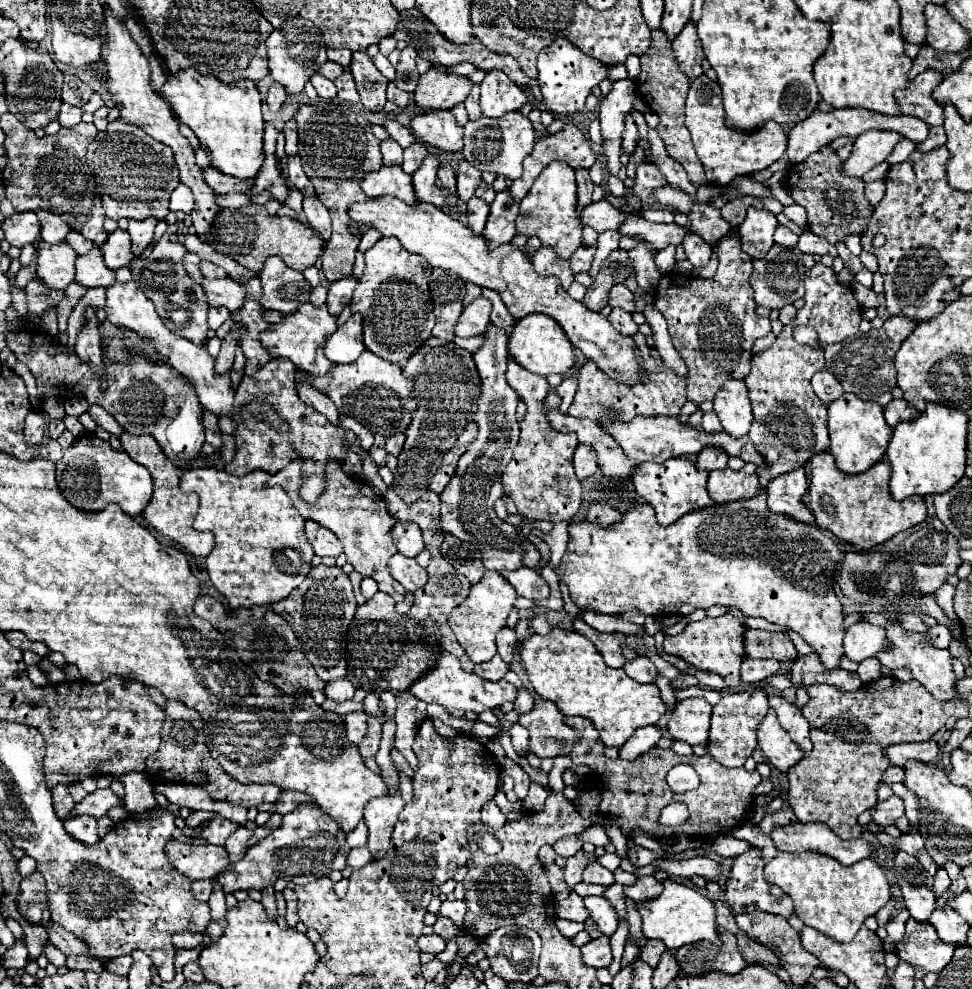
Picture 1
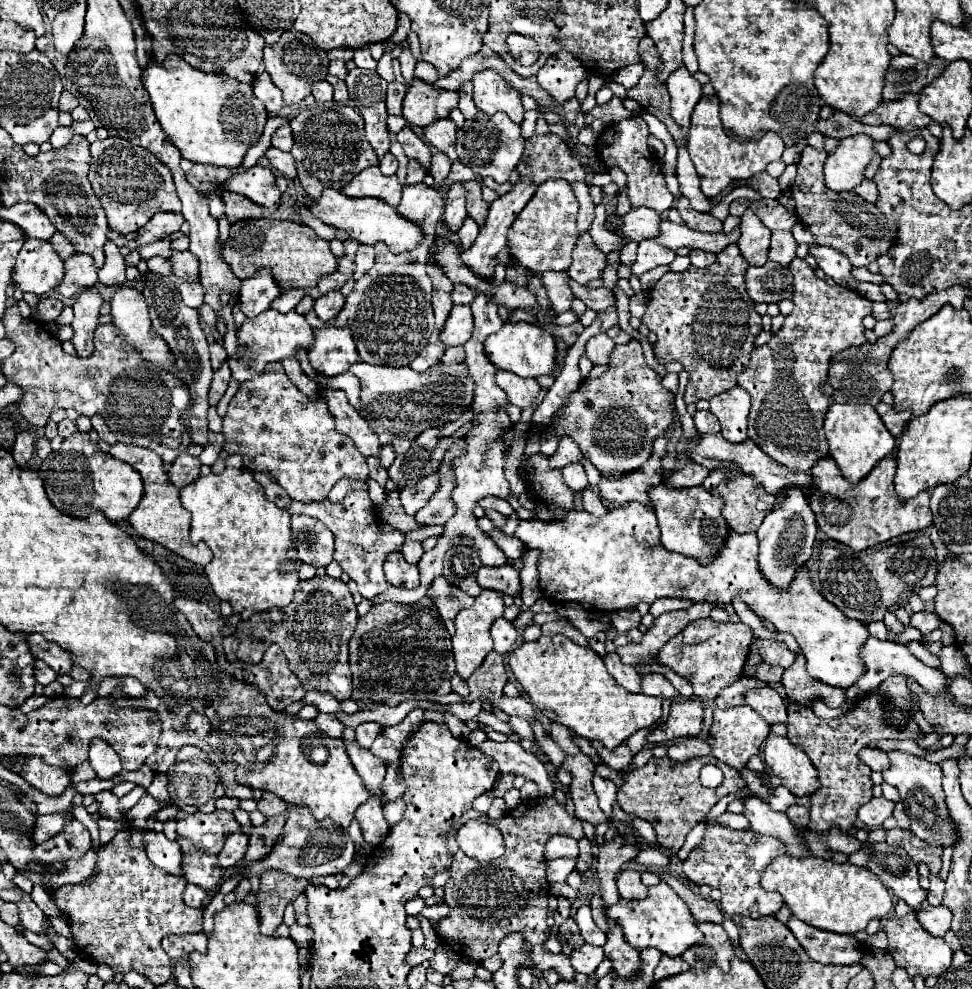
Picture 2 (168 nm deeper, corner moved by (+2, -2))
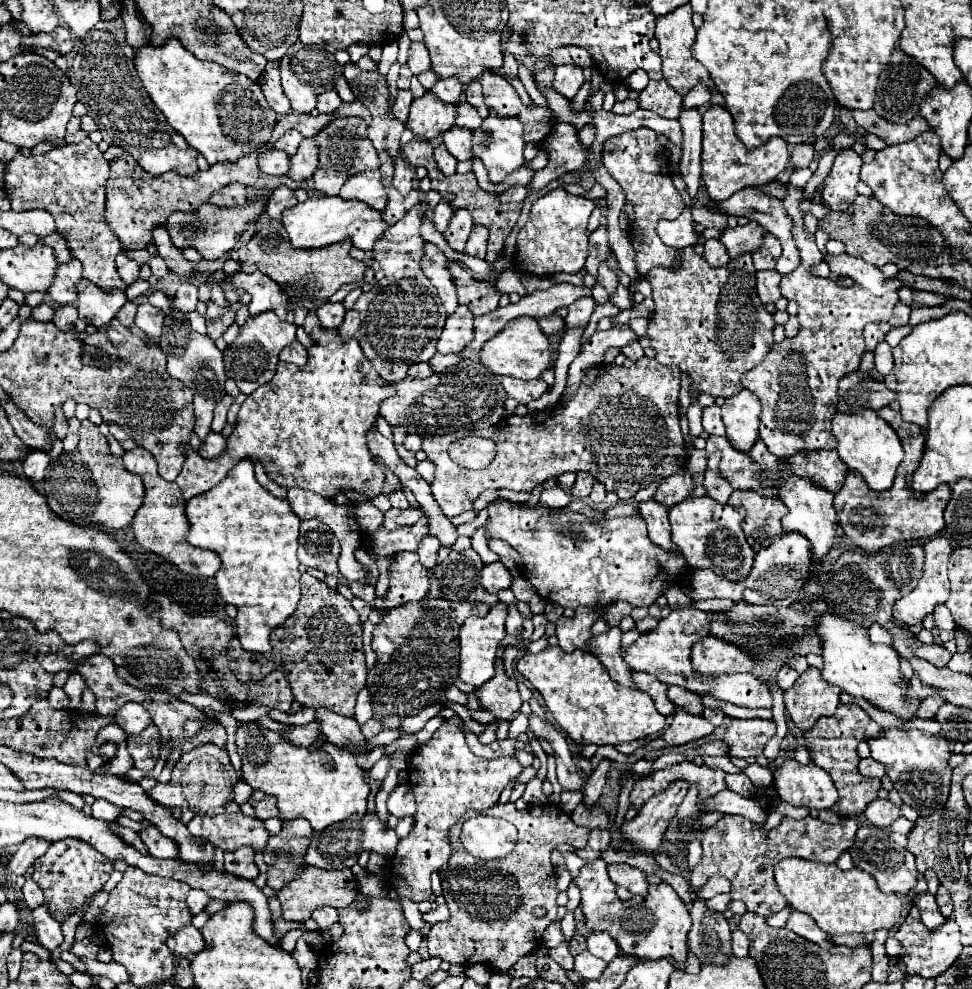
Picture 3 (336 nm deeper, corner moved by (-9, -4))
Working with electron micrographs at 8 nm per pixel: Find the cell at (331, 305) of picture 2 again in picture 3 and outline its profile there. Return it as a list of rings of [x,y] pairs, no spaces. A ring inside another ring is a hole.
[[[325,302],[319,310],[317,310],[319,322],[325,328],[337,328],[343,322],[345,316],[345,306],[343,304],[333,304],[333,302]]]

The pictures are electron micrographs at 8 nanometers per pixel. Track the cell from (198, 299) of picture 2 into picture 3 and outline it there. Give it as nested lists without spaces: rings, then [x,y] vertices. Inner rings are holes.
[[[183,282],[175,294],[175,308],[183,310],[183,312],[193,312],[197,302],[199,302],[197,286],[191,282]]]

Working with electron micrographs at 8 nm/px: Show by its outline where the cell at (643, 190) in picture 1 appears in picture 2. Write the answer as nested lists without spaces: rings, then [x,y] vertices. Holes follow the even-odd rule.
[[[634,116],[634,118],[626,118],[626,120],[620,120],[616,124],[610,124],[604,128],[604,132],[598,136],[594,148],[598,152],[598,156],[602,158],[602,164],[608,170],[612,170],[614,166],[624,170],[626,174],[626,194],[628,194],[628,200],[632,204],[632,208],[638,208],[638,206],[646,206],[646,208],[652,208],[656,212],[664,212],[664,210],[670,210],[674,206],[674,196],[668,192],[666,188],[666,180],[664,180],[664,174],[658,172],[658,164],[656,164],[656,158],[652,156],[648,144],[646,144],[646,138],[648,138],[648,126],[646,122],[642,120],[642,116]]]

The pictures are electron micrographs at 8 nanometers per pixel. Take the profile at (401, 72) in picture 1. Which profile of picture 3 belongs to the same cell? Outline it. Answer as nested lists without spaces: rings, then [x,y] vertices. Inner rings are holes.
[[[411,42],[411,48],[409,48],[409,60],[407,60],[407,66],[411,68],[411,72],[417,76],[417,74],[423,74],[431,68],[431,62],[429,62],[429,52],[425,48],[423,42]]]

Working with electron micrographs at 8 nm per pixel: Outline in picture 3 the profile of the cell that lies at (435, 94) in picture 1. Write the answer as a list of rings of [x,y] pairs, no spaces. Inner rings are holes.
[[[425,92],[425,96],[415,98],[411,104],[407,128],[411,128],[417,138],[431,140],[455,126],[455,118],[455,104],[445,104],[433,92]]]

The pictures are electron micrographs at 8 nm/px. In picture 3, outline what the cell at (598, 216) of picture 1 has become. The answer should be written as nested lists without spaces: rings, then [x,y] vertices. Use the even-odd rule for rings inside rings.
[[[685,208],[679,218],[675,220],[659,220],[657,224],[657,234],[663,240],[663,244],[671,248],[685,248],[685,246],[695,246],[697,242],[697,232],[693,228],[693,218],[691,210]]]

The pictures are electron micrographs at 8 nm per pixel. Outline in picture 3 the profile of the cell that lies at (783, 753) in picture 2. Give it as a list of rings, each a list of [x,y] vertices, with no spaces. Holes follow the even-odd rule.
[[[787,758],[773,770],[773,782],[779,798],[793,806],[823,810],[837,802],[837,790],[831,776],[815,764],[799,764],[795,758]]]

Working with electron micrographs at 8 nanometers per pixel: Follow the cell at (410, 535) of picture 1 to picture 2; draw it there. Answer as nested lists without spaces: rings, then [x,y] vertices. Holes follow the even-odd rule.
[[[406,540],[404,542],[404,548],[402,548],[402,554],[406,558],[408,564],[418,564],[424,550],[422,550],[422,544],[420,542],[412,542],[412,540]]]

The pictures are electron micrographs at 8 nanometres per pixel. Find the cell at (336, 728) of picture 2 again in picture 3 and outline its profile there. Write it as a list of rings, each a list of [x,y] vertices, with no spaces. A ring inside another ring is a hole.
[[[313,720],[309,724],[305,724],[305,726],[287,728],[283,732],[283,736],[287,736],[287,740],[293,742],[293,744],[297,744],[297,746],[311,746],[311,744],[315,744],[323,736],[321,722],[319,720]]]

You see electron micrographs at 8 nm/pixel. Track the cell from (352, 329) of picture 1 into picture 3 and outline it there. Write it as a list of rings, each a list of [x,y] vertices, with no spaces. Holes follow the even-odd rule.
[[[309,312],[303,328],[313,340],[313,346],[307,348],[307,366],[297,368],[287,362],[279,362],[273,380],[259,386],[253,394],[247,396],[247,400],[241,404],[237,424],[227,440],[227,450],[221,454],[221,458],[205,460],[193,450],[187,454],[187,462],[183,464],[183,470],[175,480],[185,500],[217,486],[225,478],[225,474],[243,458],[257,458],[267,470],[267,476],[283,488],[297,486],[311,490],[323,498],[333,498],[341,490],[351,490],[363,496],[381,494],[385,484],[383,466],[373,460],[367,448],[365,432],[373,426],[381,400],[389,398],[393,394],[393,388],[385,386],[379,374],[375,374],[375,368],[371,366],[371,362],[367,362],[357,340],[343,340],[339,336],[339,330],[323,328],[315,312]]]

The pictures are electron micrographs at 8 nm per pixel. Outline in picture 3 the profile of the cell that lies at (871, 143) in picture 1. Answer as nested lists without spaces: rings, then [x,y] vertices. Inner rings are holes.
[[[845,148],[839,152],[839,156],[833,162],[833,168],[825,180],[825,188],[821,194],[823,200],[829,204],[833,210],[845,210],[855,198],[857,198],[857,182],[859,182],[859,172],[861,172],[863,160],[855,150]]]

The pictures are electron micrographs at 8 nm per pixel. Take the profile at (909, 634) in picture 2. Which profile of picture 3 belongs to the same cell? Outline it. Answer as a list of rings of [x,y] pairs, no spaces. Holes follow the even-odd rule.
[[[873,624],[873,626],[869,628],[869,638],[871,638],[873,642],[885,642],[885,644],[893,644],[893,634],[891,634],[889,630],[881,628],[879,624]]]

